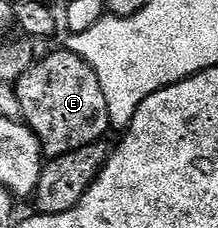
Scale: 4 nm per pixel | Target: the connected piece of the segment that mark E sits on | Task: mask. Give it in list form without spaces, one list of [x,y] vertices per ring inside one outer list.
[[[59,48],[55,54],[46,54],[28,67],[16,81],[22,118],[30,131],[38,137],[42,145],[42,153],[47,159],[59,158],[81,146],[99,141],[105,130],[111,129],[108,116],[108,104],[104,100],[104,88],[100,88],[100,80],[94,69],[71,50]]]

